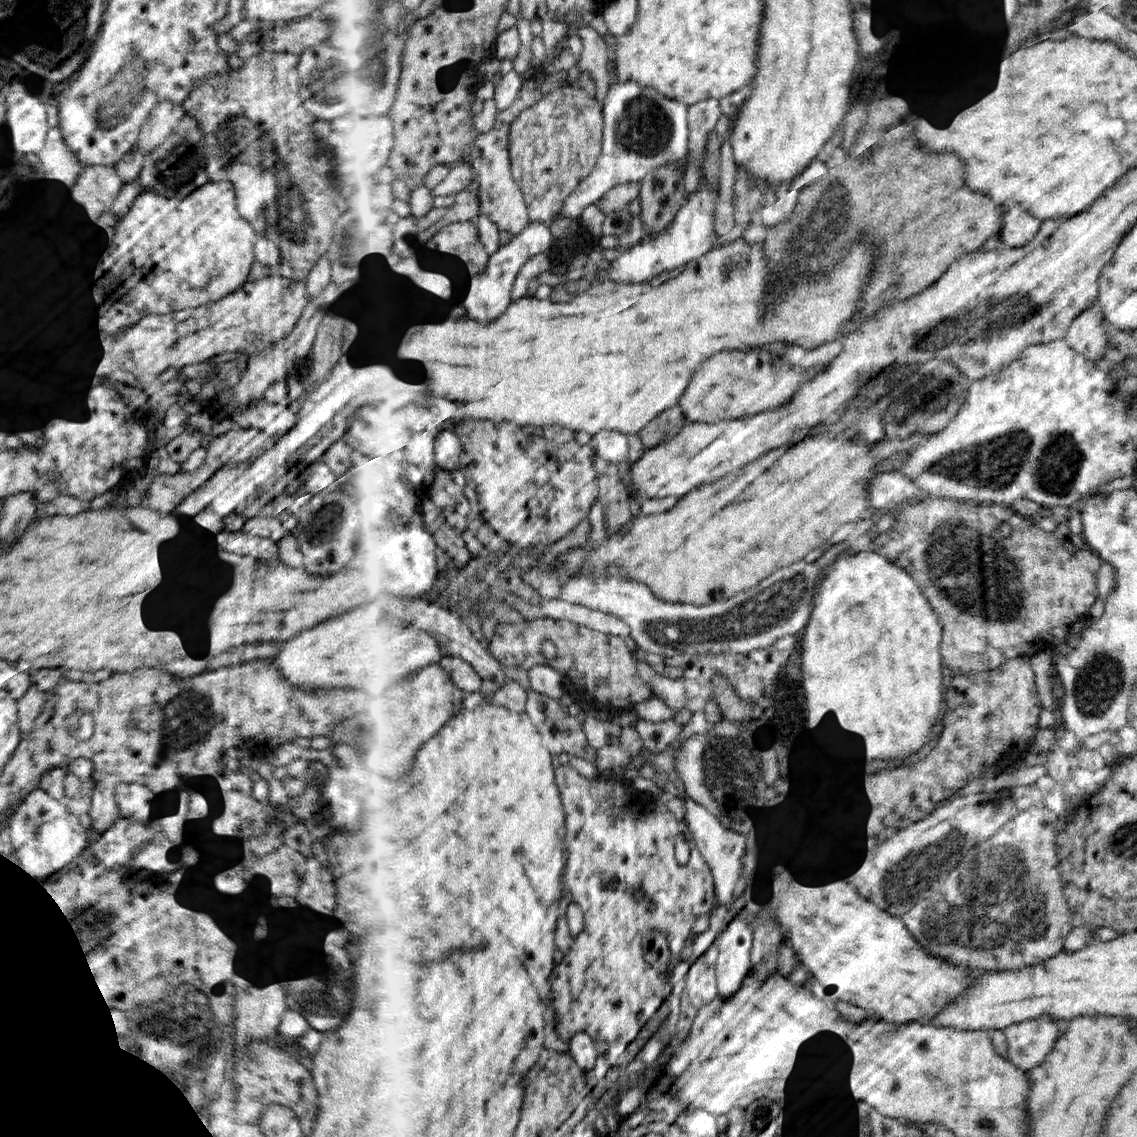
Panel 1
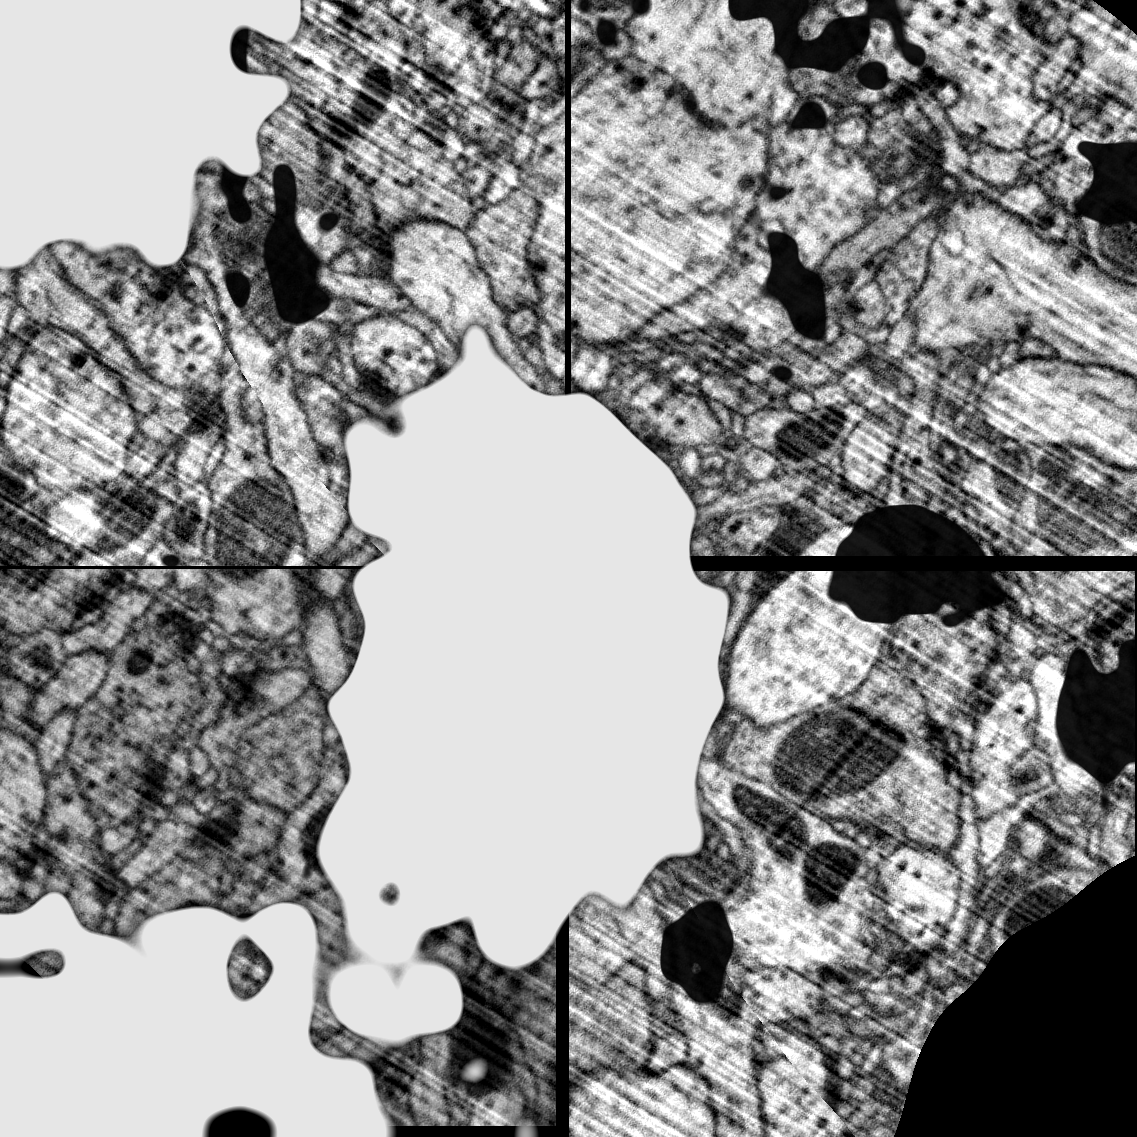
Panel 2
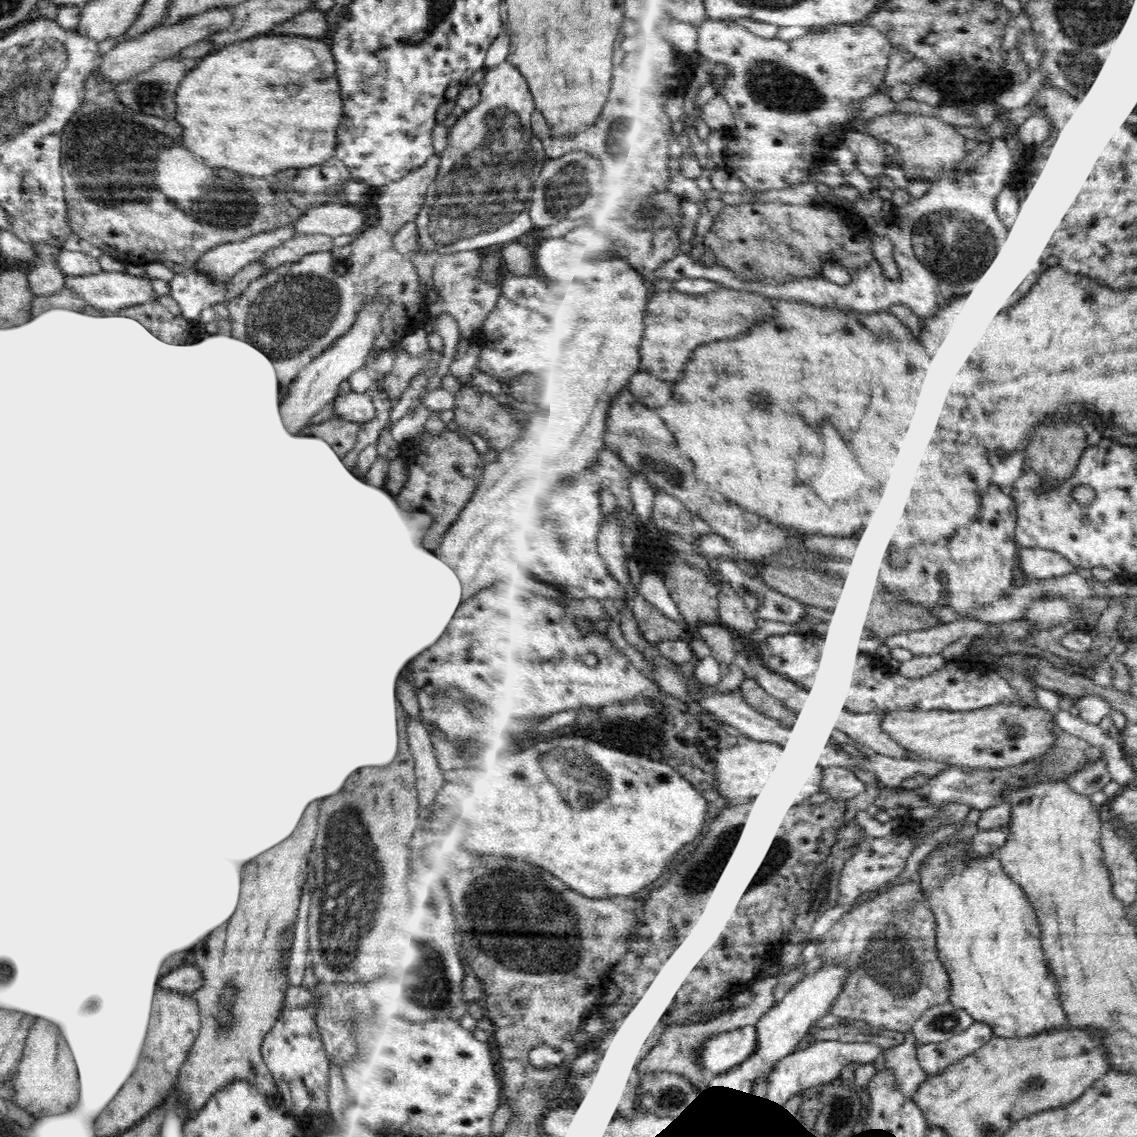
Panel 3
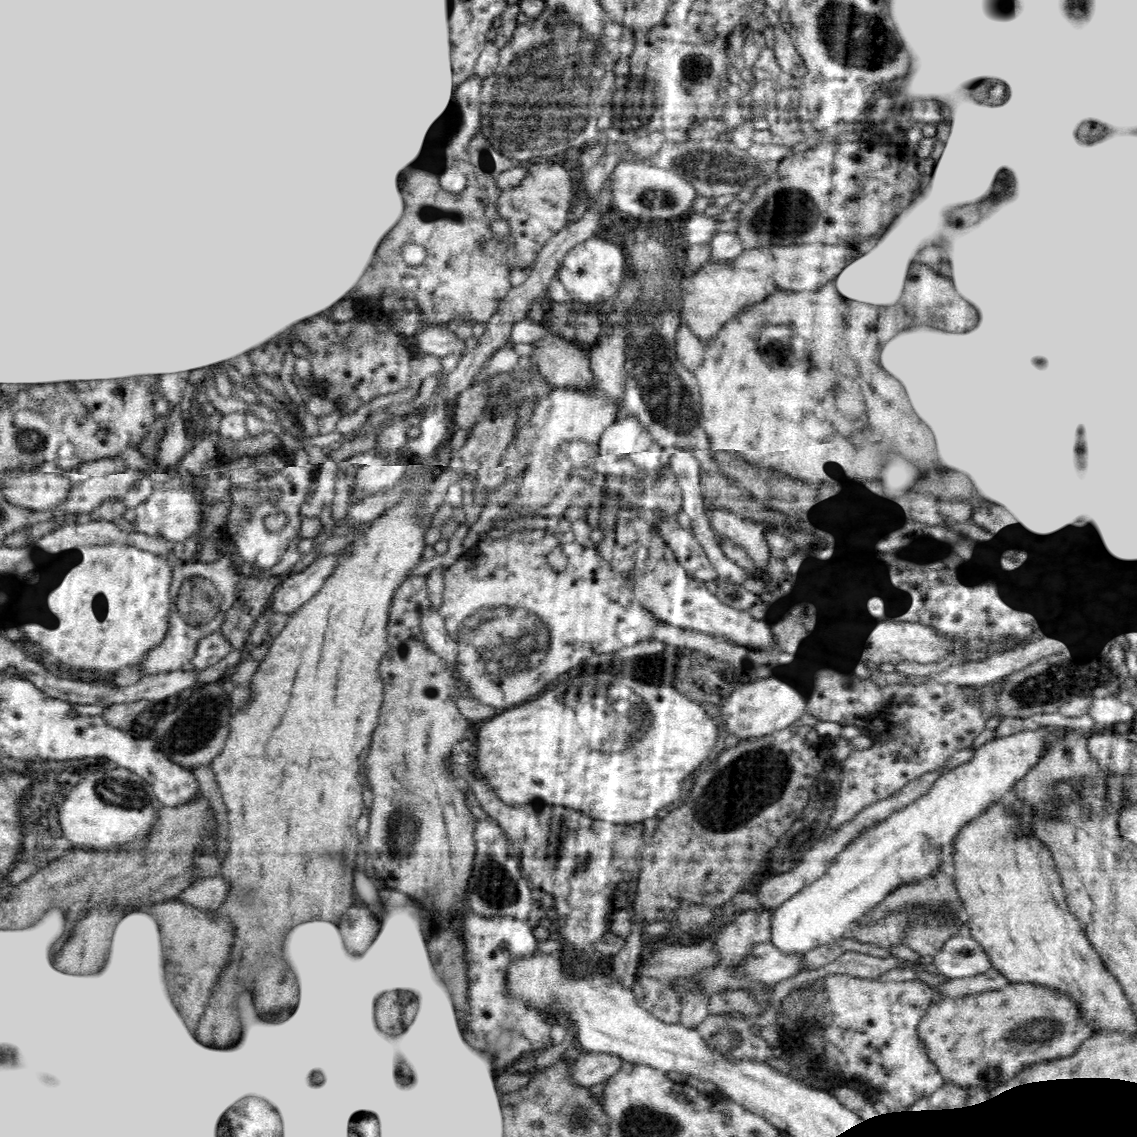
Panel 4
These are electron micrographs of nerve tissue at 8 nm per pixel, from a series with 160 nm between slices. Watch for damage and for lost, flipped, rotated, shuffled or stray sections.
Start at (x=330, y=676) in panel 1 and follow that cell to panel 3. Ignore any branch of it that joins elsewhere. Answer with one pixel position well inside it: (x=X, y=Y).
(x=601, y=298)

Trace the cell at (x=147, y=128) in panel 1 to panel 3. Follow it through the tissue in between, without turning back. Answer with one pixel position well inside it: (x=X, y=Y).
(x=135, y=56)

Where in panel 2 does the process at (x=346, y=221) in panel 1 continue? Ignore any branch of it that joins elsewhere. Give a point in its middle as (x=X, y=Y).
(x=184, y=533)

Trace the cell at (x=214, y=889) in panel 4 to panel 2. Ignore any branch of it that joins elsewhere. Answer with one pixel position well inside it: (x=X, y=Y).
(x=670, y=1050)

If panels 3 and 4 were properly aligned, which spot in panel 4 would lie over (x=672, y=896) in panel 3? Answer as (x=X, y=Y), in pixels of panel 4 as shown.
(x=698, y=816)

